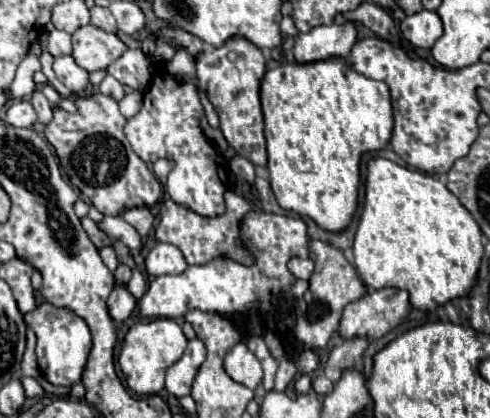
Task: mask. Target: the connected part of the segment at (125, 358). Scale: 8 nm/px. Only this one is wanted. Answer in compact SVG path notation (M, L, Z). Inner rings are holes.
M149 319L135 323L123 343L119 353L119 367L123 371L123 377L129 385L129 389L137 395L157 395L165 387L165 371L169 365L173 365L185 351L187 339L183 335L183 329L173 319Z

